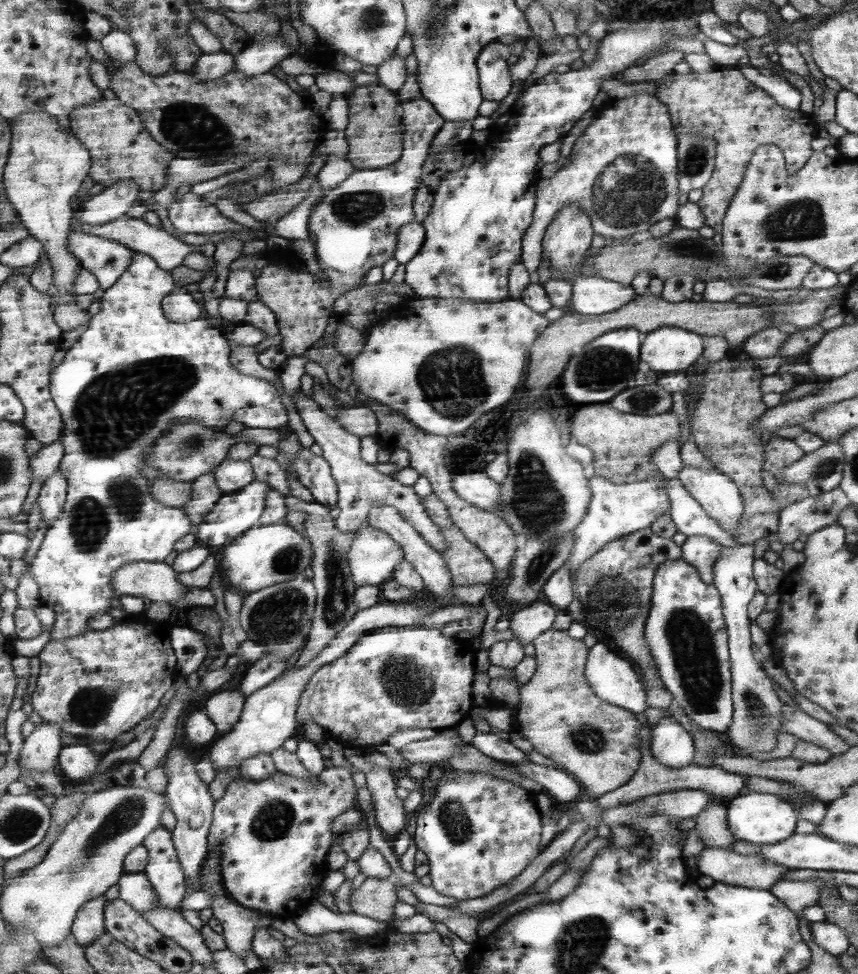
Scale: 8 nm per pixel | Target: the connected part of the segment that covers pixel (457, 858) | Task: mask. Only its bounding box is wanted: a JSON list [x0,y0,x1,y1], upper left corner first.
[414,769,541,901]

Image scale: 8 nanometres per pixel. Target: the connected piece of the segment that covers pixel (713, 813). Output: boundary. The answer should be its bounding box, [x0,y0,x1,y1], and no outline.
[692,801,735,849]

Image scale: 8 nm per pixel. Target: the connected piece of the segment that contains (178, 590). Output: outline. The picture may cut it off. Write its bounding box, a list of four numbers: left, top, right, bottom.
[112,562,187,607]

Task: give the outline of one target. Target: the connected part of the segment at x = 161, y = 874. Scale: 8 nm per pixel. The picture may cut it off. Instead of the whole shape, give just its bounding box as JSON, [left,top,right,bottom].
[142,827,187,911]

